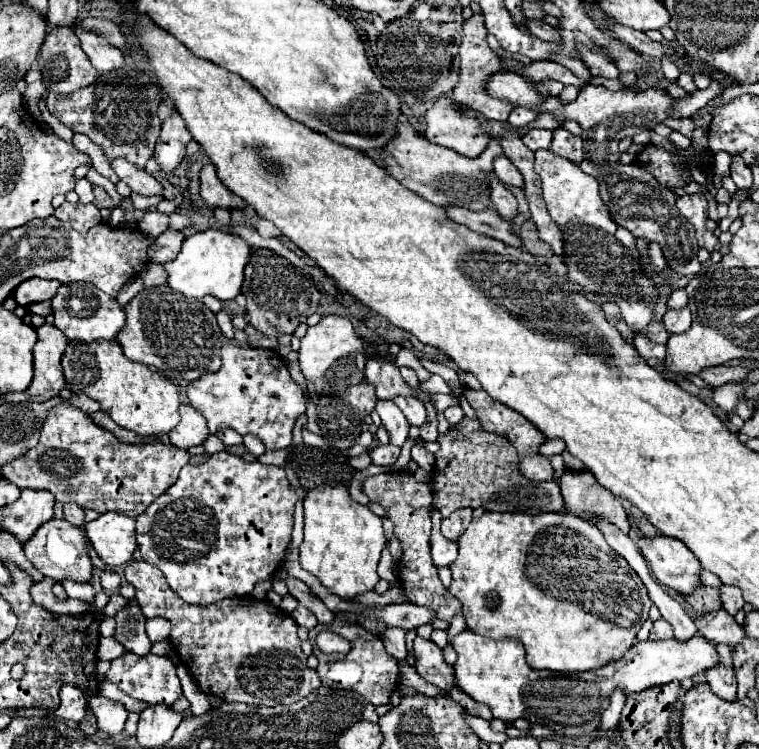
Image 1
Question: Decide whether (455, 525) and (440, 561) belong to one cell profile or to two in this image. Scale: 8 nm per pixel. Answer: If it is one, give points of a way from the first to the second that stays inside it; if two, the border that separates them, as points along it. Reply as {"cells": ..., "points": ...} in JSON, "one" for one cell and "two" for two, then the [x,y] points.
{"cells":"two","points":[[444,518],[443,521],[441,521],[441,533],[448,540],[453,540],[457,542]]}

